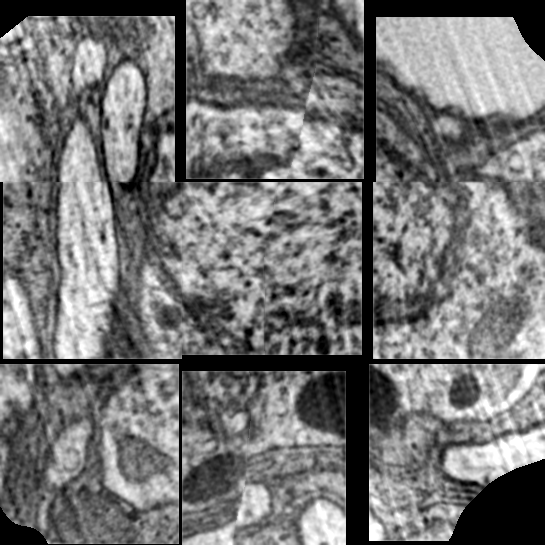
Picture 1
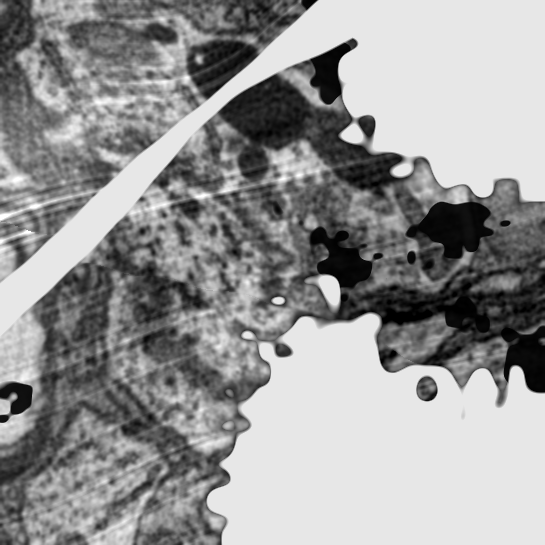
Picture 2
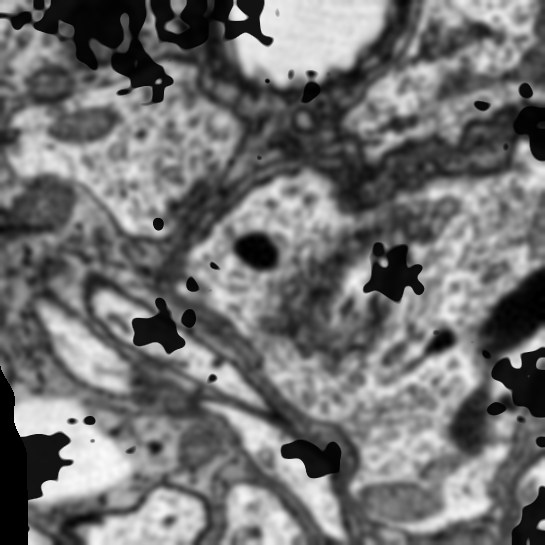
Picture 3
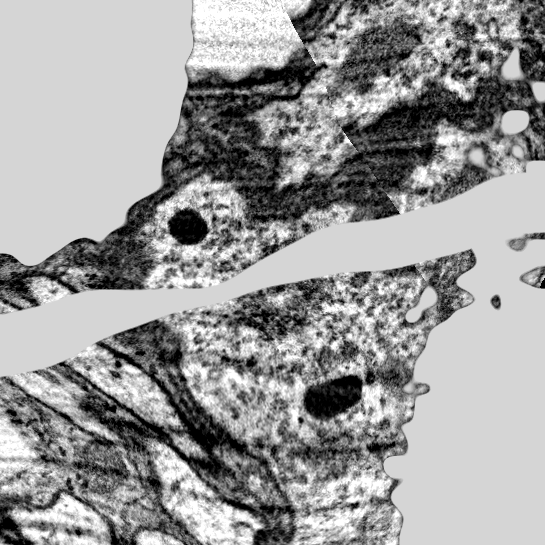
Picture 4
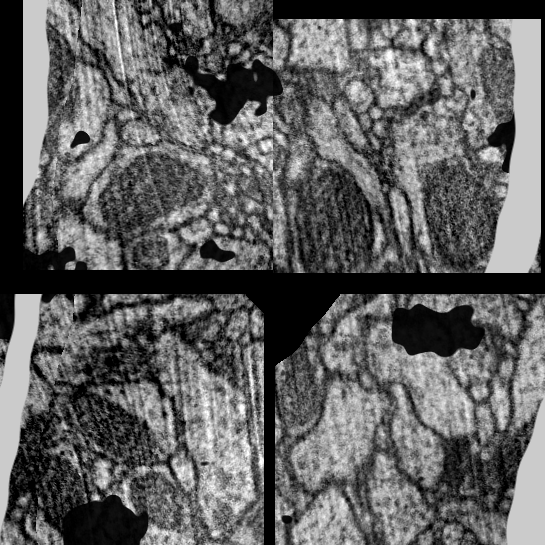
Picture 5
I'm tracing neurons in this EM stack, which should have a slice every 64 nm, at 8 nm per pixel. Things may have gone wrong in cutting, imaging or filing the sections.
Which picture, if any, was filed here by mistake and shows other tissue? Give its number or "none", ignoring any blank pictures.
5

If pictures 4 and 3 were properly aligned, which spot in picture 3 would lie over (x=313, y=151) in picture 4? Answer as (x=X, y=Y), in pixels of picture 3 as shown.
(x=389, y=150)

